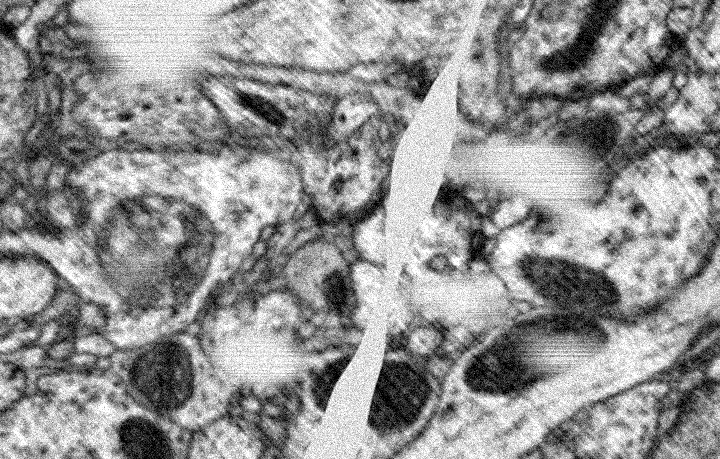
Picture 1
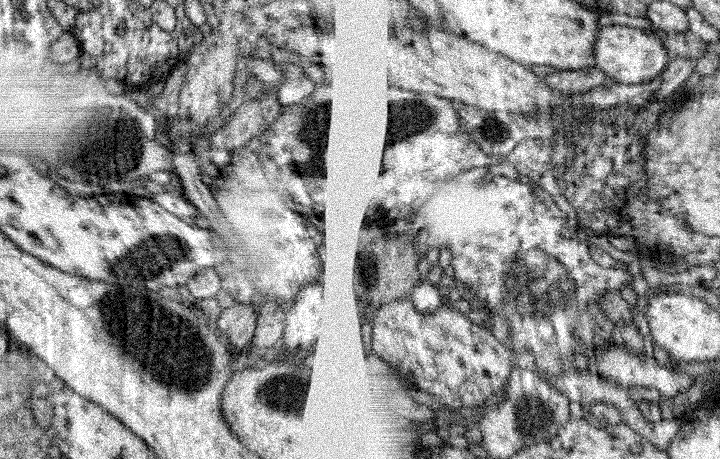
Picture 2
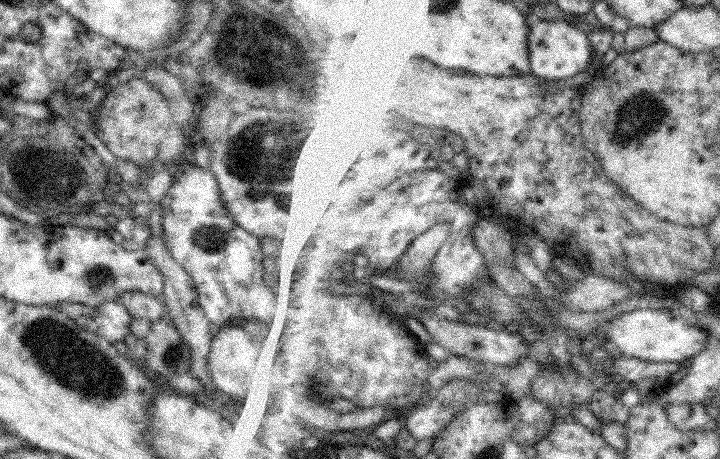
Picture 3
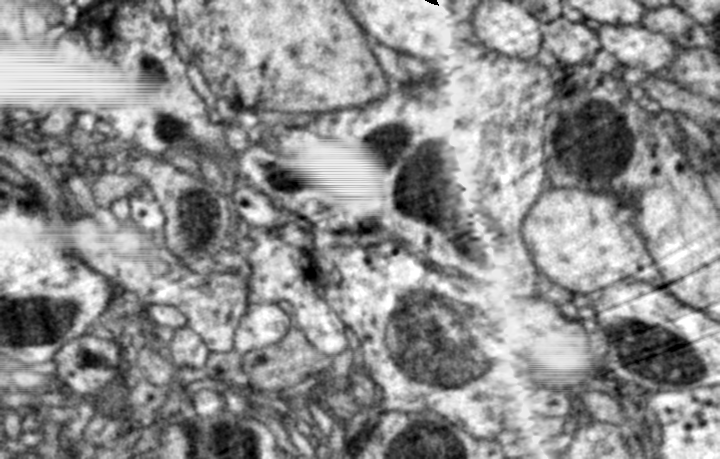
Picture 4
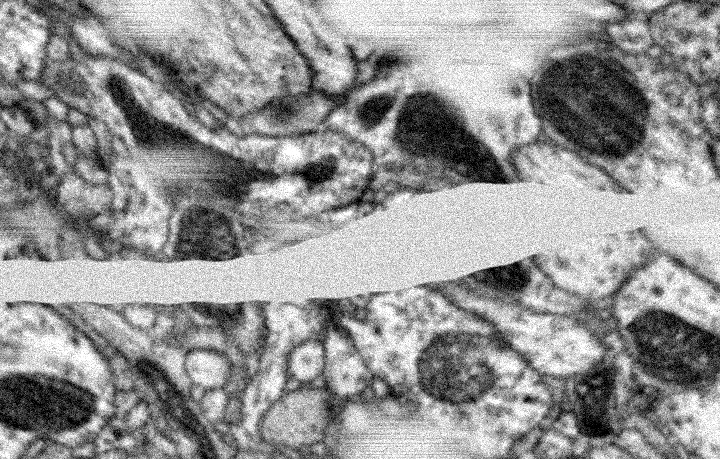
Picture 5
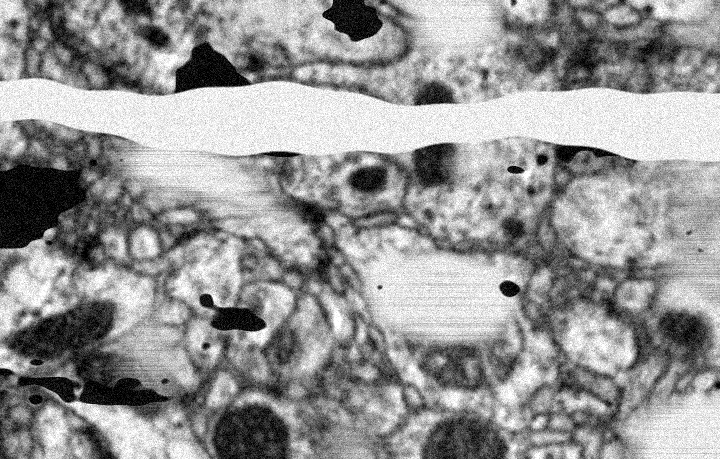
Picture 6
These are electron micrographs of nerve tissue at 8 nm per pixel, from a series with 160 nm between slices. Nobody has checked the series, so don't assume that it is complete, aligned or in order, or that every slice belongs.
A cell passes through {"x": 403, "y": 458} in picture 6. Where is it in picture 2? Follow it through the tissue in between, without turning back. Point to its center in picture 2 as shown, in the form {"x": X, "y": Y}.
{"x": 533, "y": 411}

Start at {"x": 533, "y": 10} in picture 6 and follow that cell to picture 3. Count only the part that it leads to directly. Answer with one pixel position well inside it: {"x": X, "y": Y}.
{"x": 554, "y": 51}

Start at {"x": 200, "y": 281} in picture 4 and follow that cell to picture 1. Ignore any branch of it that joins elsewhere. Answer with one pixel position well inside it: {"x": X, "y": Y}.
{"x": 434, "y": 230}

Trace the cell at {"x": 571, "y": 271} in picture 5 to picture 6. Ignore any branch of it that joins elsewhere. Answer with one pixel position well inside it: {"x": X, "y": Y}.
{"x": 644, "y": 216}

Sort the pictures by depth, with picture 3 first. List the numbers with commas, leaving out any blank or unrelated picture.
3, 2, 1, 6, 4, 5

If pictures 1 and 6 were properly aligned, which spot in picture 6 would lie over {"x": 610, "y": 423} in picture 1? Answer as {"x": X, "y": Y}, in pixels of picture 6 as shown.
{"x": 69, "y": 443}

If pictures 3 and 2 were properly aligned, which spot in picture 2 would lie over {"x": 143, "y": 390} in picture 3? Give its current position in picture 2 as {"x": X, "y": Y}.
{"x": 214, "y": 354}

